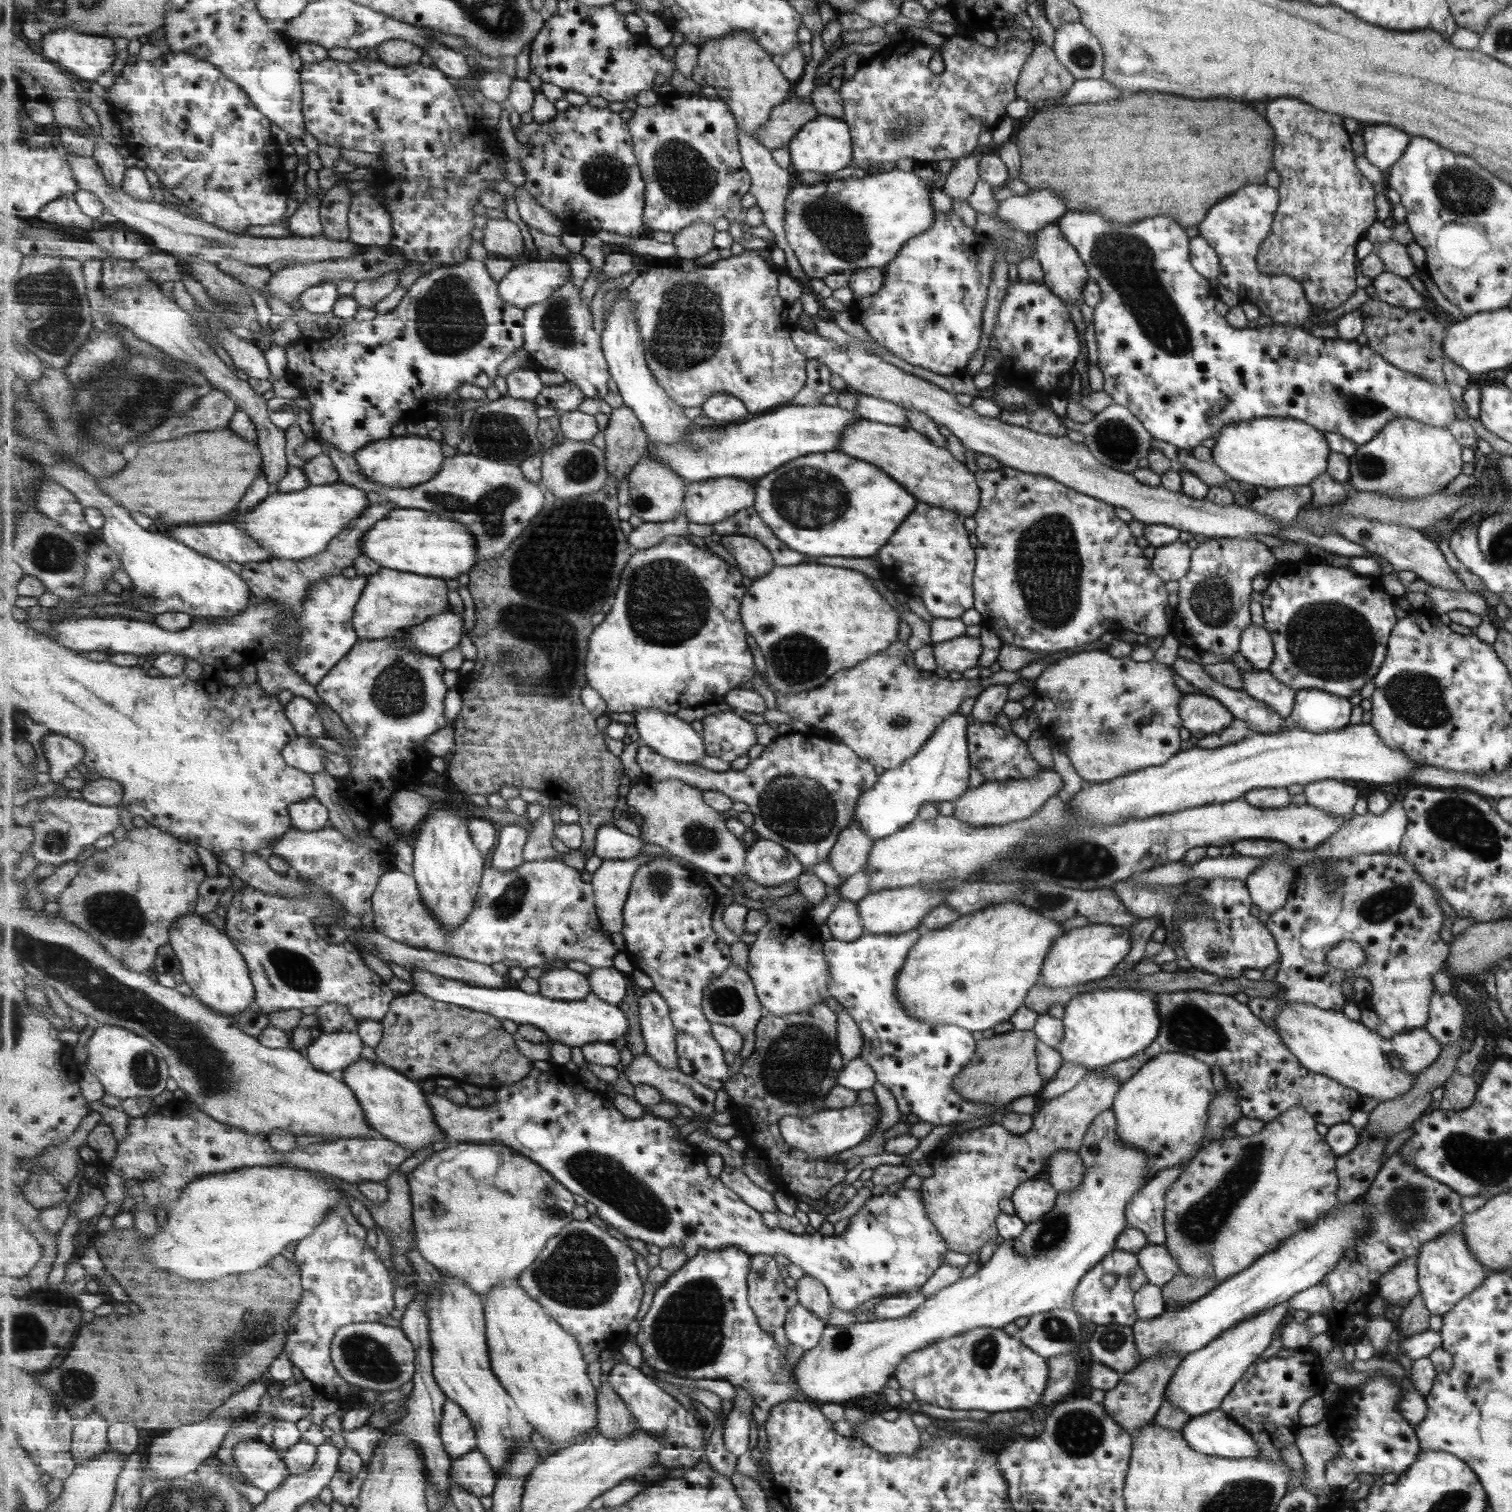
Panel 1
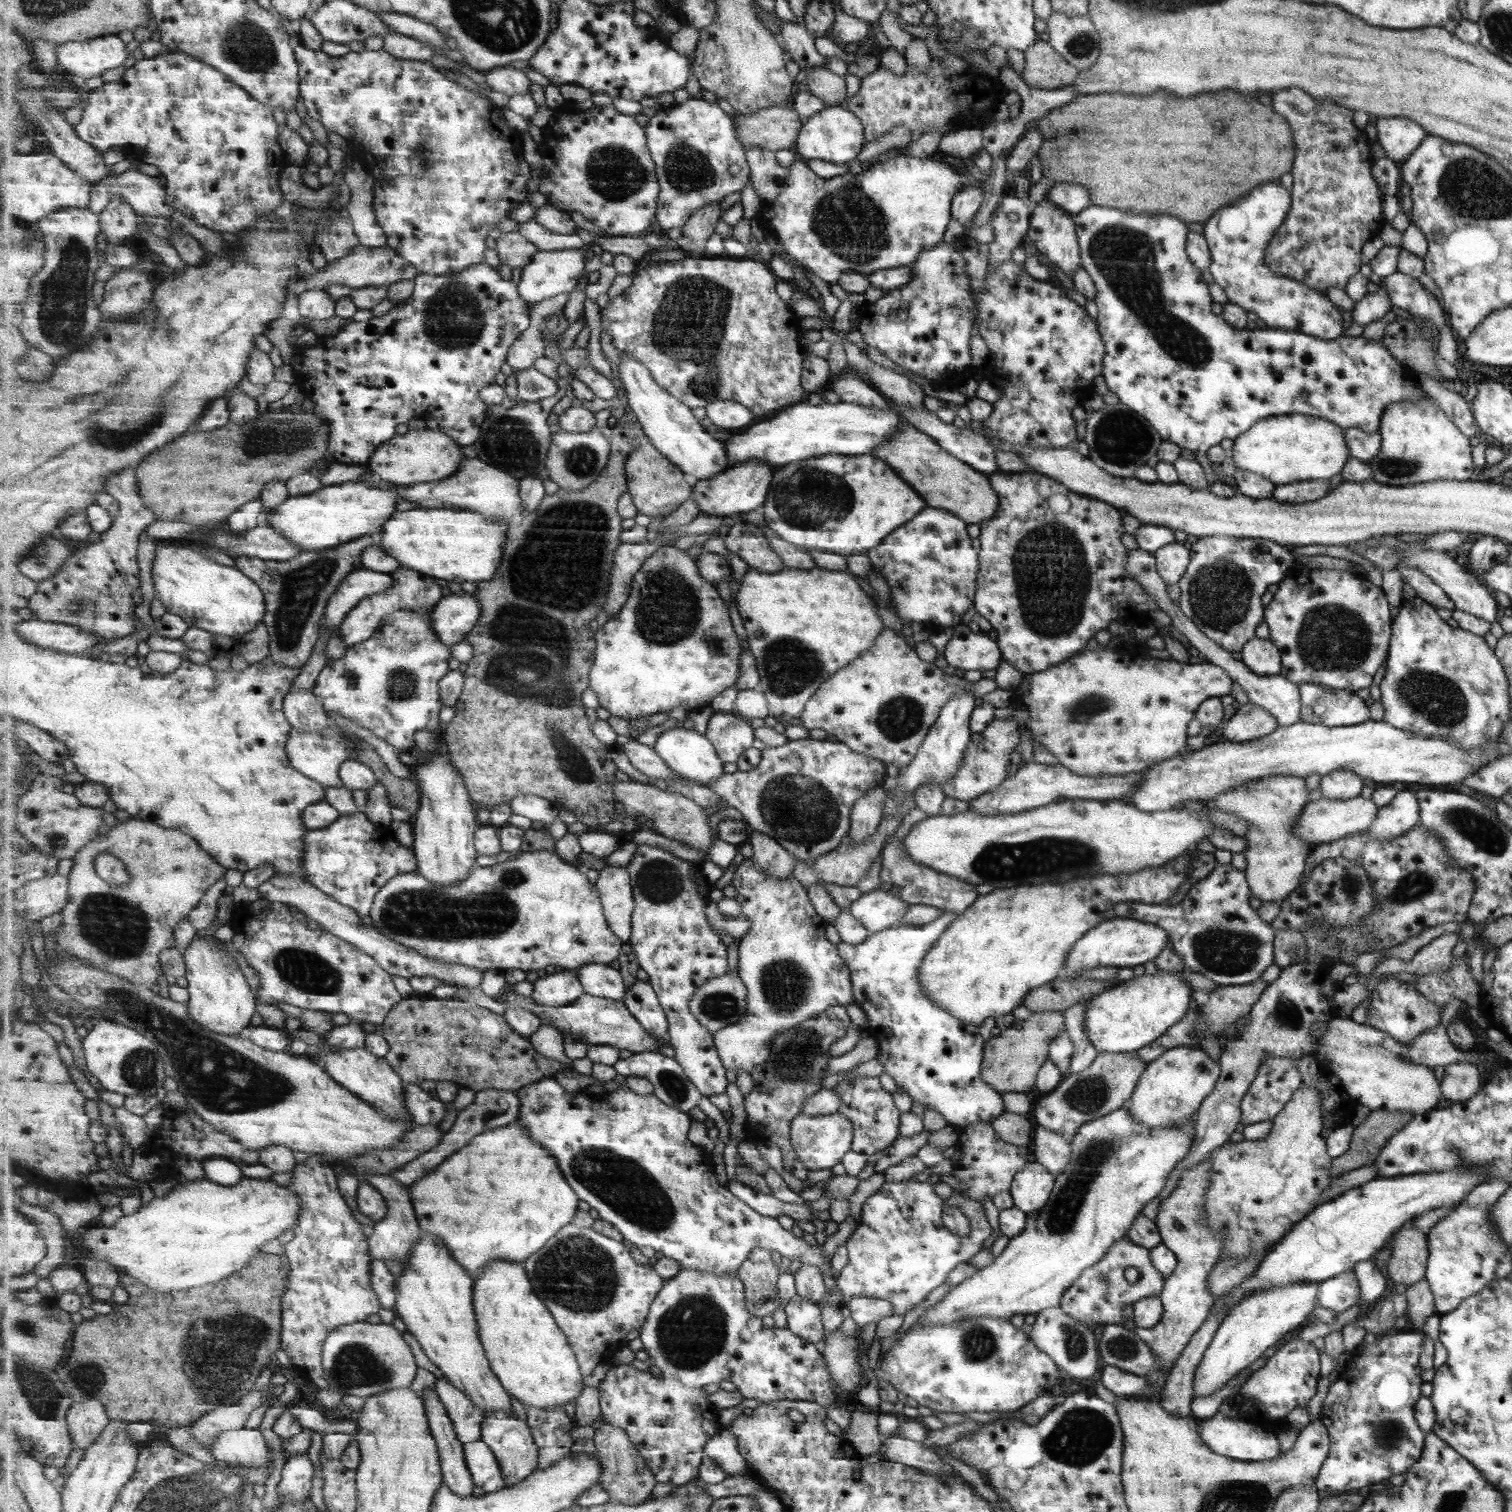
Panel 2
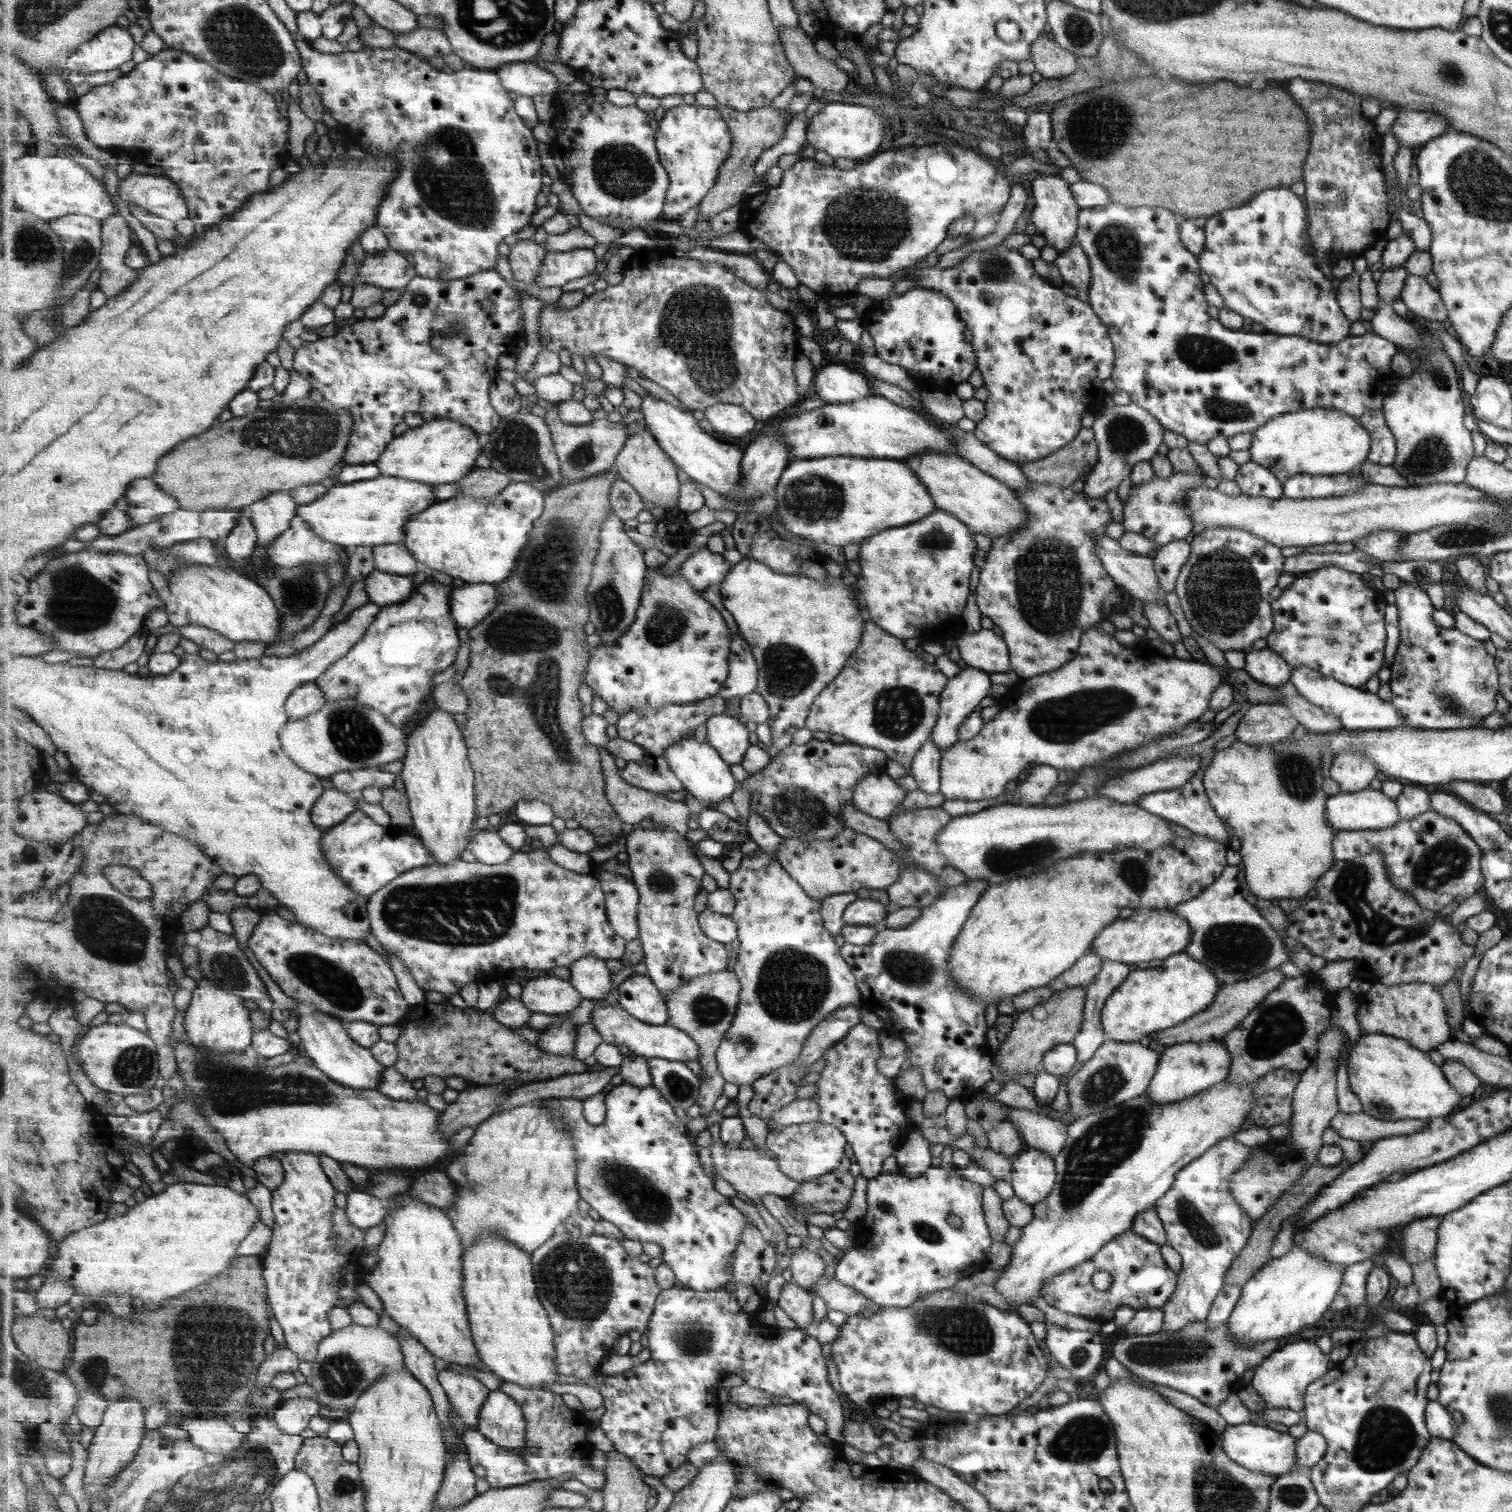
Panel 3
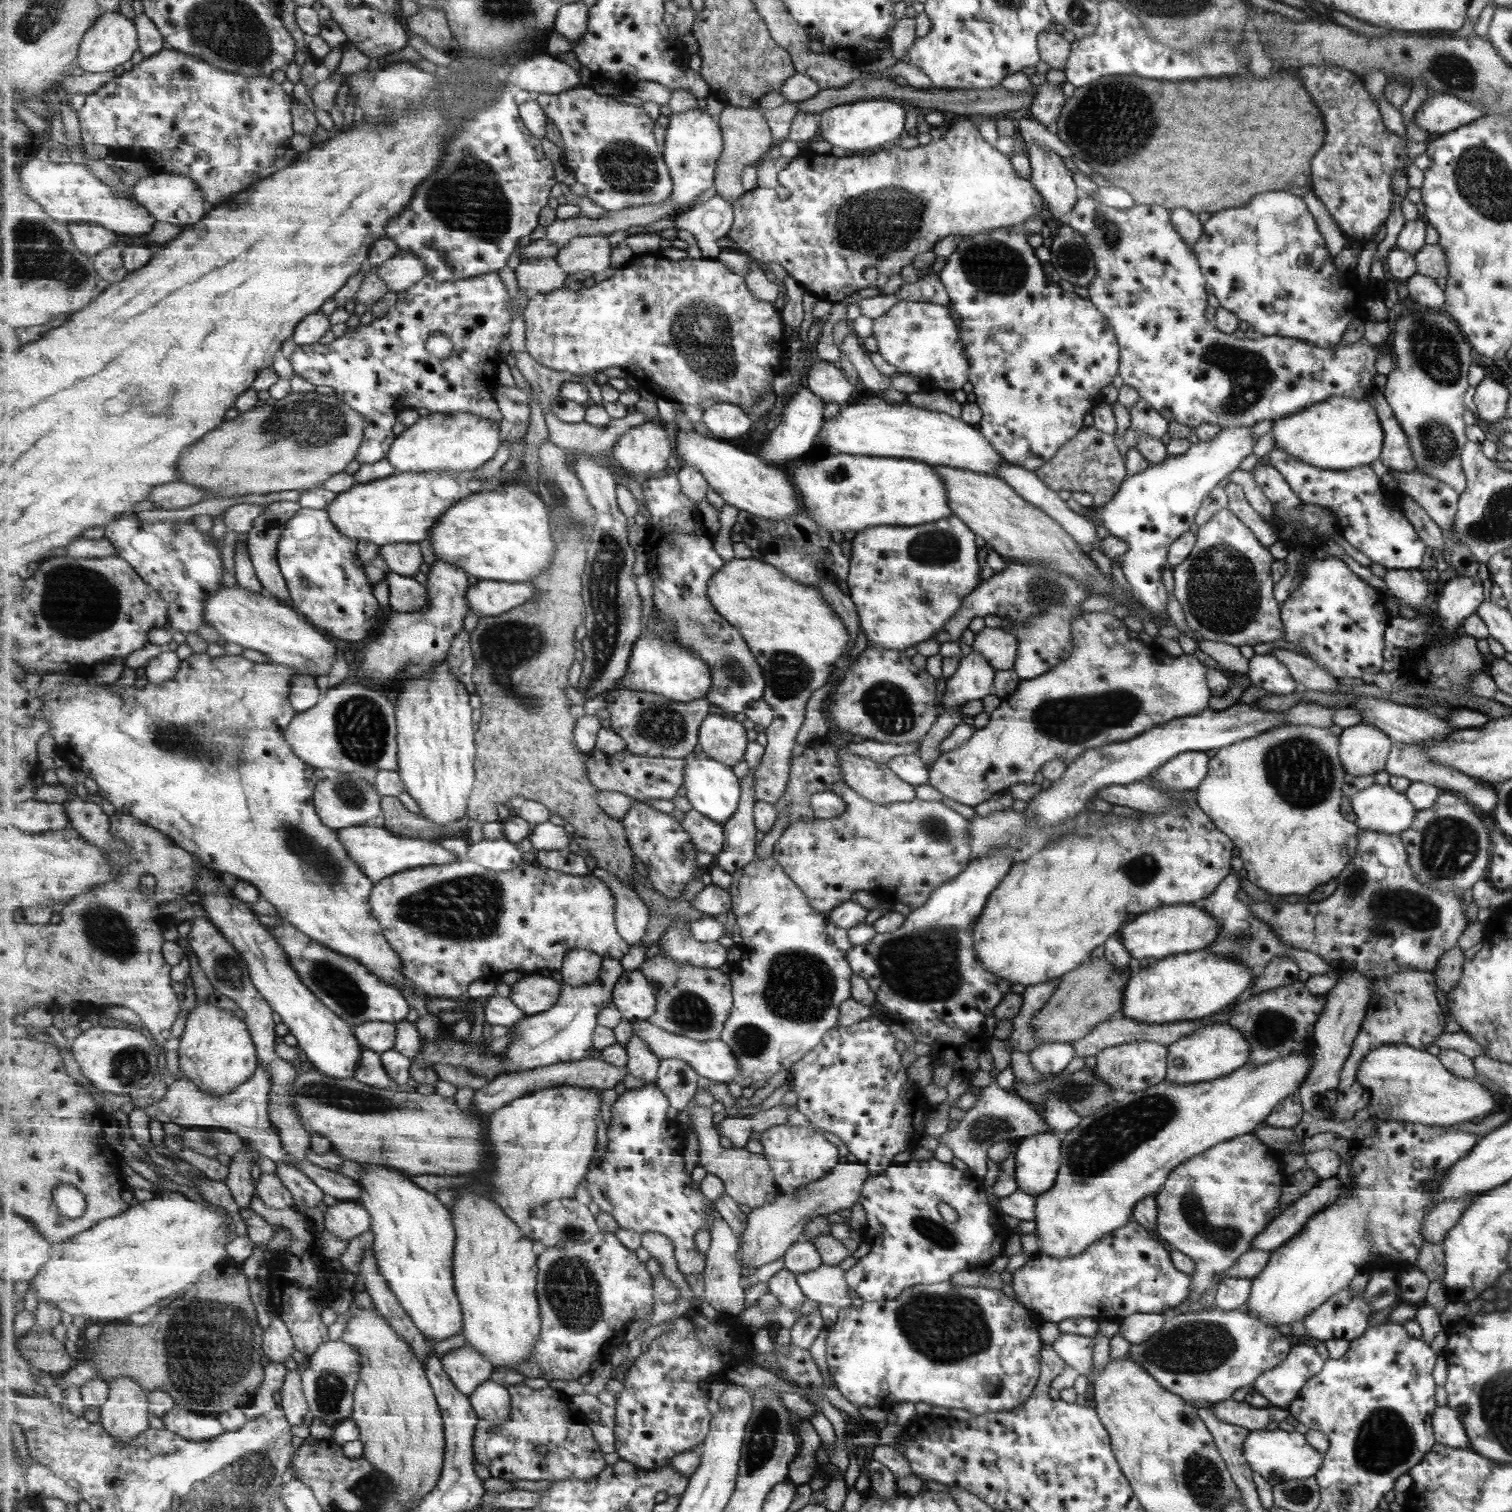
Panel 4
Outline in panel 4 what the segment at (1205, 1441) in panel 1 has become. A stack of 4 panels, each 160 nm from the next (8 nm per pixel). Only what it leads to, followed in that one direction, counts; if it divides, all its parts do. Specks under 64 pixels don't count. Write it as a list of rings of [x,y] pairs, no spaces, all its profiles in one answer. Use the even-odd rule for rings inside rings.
[[[1278,1428],[1259,1429],[1247,1433],[1242,1442],[1242,1455],[1250,1469],[1262,1476],[1271,1486],[1286,1480],[1313,1477],[1322,1464],[1322,1455],[1306,1441],[1305,1435]]]

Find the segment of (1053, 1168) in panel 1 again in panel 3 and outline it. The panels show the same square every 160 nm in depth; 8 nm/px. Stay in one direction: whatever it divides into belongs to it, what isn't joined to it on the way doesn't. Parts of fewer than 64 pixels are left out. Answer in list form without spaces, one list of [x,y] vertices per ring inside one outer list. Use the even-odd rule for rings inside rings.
[[[1010,1108],[1008,1117],[1000,1121],[1014,1124],[1028,1148],[1034,1147],[1055,1158],[1066,1139],[1066,1123],[1060,1117],[1038,1111]]]

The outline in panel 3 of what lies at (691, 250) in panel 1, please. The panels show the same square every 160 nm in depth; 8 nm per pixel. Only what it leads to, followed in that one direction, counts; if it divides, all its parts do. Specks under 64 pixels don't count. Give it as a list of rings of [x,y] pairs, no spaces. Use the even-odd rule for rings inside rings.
[[[721,103],[716,108],[721,111],[723,118],[726,119],[727,124],[730,126],[730,131],[734,138],[734,145],[732,146],[730,157],[723,163],[717,184],[701,201],[699,206],[697,219],[705,220],[705,222],[708,222],[710,218],[721,214],[721,212],[732,206],[742,204],[743,201],[741,201],[741,198],[743,198],[743,192],[749,186],[762,185],[762,178],[758,180],[757,174],[755,174],[755,162],[759,160],[759,156],[765,150],[773,148],[783,140],[788,129],[788,124],[791,121],[789,114],[786,114],[781,109],[771,107],[771,105],[750,110],[749,112],[729,108]]]

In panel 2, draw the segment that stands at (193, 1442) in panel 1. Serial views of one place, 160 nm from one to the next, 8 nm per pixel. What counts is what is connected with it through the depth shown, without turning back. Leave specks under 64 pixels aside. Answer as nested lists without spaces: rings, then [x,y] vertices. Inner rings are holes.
[[[271,1386],[263,1392],[255,1390],[247,1394],[239,1404],[223,1405],[211,1410],[188,1427],[188,1430],[197,1442],[211,1451],[218,1434],[246,1427],[251,1413],[263,1404],[265,1398],[272,1396]]]

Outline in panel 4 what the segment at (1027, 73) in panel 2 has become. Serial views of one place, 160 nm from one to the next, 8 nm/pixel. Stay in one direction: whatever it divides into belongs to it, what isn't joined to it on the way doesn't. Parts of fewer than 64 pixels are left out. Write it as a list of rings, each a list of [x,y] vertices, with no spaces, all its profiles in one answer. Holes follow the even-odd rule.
[[[1049,26],[1047,30],[1039,33],[1037,47],[1042,61],[1050,68],[1062,71],[1066,69],[1066,62],[1070,57],[1069,42],[1059,36],[1059,30],[1055,26]]]

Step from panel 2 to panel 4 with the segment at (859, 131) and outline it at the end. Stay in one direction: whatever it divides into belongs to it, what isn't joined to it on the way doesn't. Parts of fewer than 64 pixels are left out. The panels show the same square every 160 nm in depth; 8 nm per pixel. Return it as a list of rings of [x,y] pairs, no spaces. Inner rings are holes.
[[[865,99],[834,105],[819,113],[817,133],[830,146],[842,148],[851,155],[873,153],[871,150],[883,146],[883,142],[895,140],[903,130],[901,102],[889,99]]]

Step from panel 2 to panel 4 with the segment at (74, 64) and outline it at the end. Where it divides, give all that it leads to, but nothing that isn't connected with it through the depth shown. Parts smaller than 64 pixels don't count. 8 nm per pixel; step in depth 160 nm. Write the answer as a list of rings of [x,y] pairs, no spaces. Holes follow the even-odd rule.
[[[103,13],[95,26],[87,32],[78,52],[77,64],[84,72],[107,73],[129,62],[139,50],[138,27],[134,20],[121,13]]]

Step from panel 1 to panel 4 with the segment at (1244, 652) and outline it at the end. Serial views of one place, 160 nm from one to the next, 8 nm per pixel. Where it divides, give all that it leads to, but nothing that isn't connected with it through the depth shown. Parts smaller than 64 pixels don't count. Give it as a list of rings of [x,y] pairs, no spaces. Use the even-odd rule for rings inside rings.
[[[1271,654],[1253,655],[1248,660],[1247,678],[1251,686],[1263,688],[1268,695],[1289,694],[1296,682],[1279,659]]]

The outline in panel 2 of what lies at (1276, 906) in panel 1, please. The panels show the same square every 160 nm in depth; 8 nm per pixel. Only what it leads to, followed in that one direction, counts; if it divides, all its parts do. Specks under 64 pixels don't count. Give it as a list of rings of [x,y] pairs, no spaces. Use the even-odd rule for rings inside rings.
[[[1279,775],[1245,782],[1233,791],[1215,796],[1210,805],[1215,810],[1238,816],[1247,824],[1247,833],[1243,836],[1246,849],[1241,853],[1246,860],[1242,873],[1250,895],[1263,902],[1283,902],[1293,889],[1298,888],[1313,847],[1295,835],[1298,814],[1307,806],[1303,780],[1294,775]]]

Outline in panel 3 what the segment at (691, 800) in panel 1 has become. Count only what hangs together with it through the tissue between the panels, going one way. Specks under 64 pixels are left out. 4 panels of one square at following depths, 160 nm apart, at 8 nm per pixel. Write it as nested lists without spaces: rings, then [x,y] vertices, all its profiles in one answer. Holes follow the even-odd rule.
[[[600,747],[600,753],[602,754],[602,766],[606,774],[607,799],[614,807],[614,810],[618,812],[623,823],[639,826],[641,820],[650,818],[653,824],[669,826],[671,829],[679,832],[679,835],[684,836],[689,832],[689,820],[691,820],[691,813],[694,810],[691,806],[683,801],[667,800],[661,794],[655,794],[655,792],[631,786],[629,782],[625,782],[621,778],[619,768],[615,764],[615,756],[613,758],[613,754],[611,755],[611,752],[606,747]]]

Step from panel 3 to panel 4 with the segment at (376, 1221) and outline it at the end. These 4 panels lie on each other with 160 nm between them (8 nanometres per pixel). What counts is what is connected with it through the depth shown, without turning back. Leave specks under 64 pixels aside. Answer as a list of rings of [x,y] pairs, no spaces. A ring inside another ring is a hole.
[[[342,1201],[333,1205],[325,1216],[325,1230],[331,1231],[341,1240],[353,1238],[372,1230],[373,1219],[367,1207],[359,1201]]]

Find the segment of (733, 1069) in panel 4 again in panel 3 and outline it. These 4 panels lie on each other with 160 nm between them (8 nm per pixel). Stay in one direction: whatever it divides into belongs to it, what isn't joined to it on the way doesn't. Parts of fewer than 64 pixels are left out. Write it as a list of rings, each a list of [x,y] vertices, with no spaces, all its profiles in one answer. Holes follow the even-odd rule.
[[[598,1004],[591,1013],[590,1022],[601,1033],[605,1043],[617,1047],[627,1047],[630,1051],[647,1058],[662,1058],[689,1063],[693,1066],[698,1066],[700,1062],[701,1049],[699,1049],[699,1044],[695,1043],[690,1034],[671,1024],[655,1026],[651,1023],[641,1022],[619,1004],[613,1006]]]

